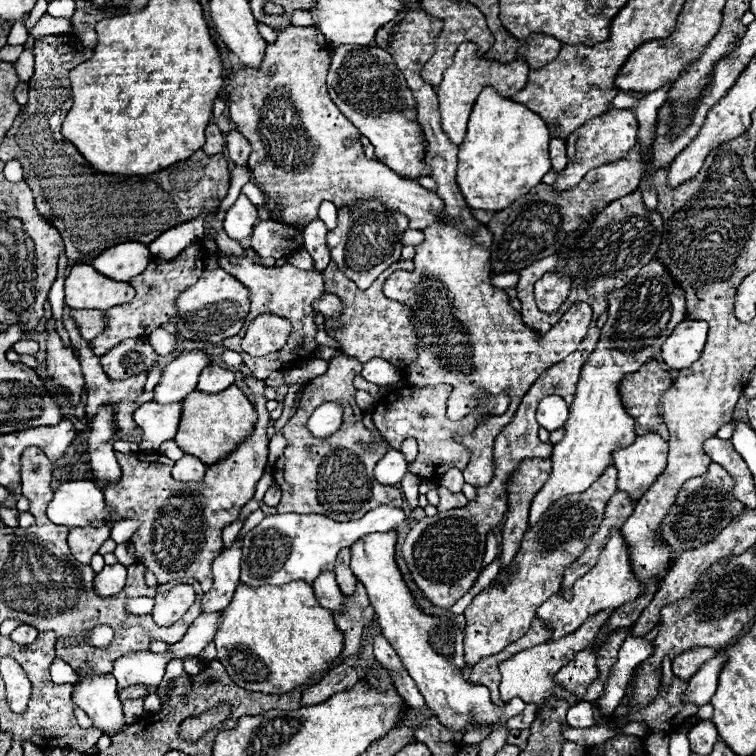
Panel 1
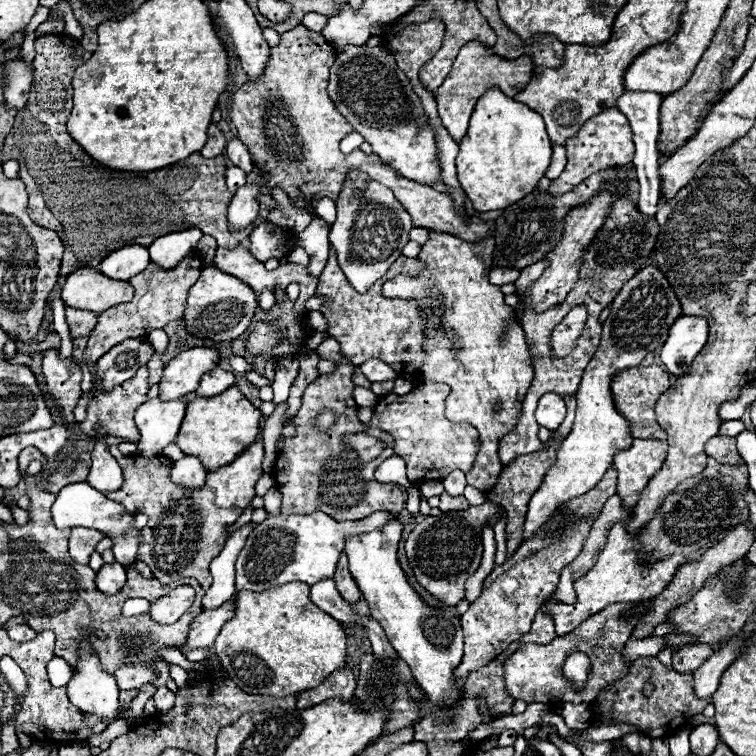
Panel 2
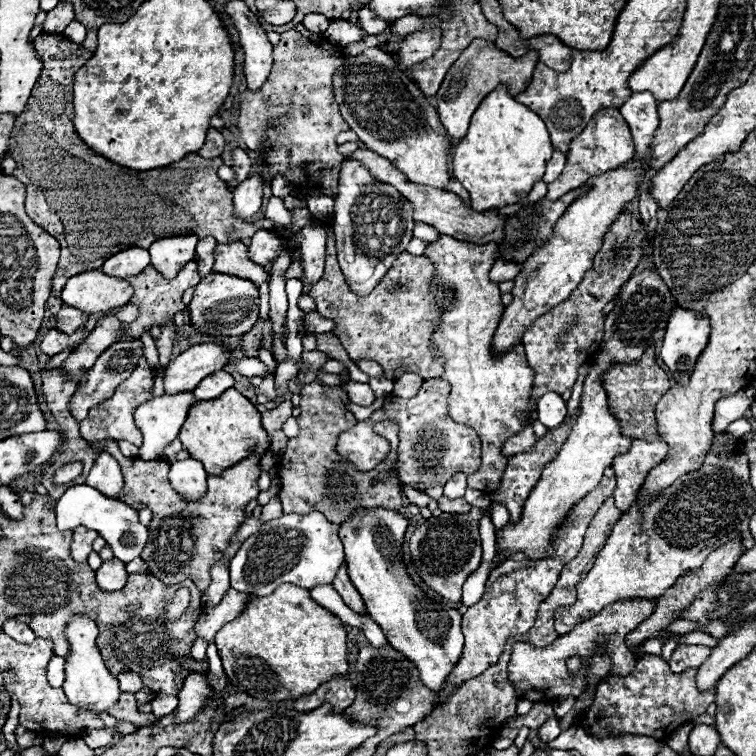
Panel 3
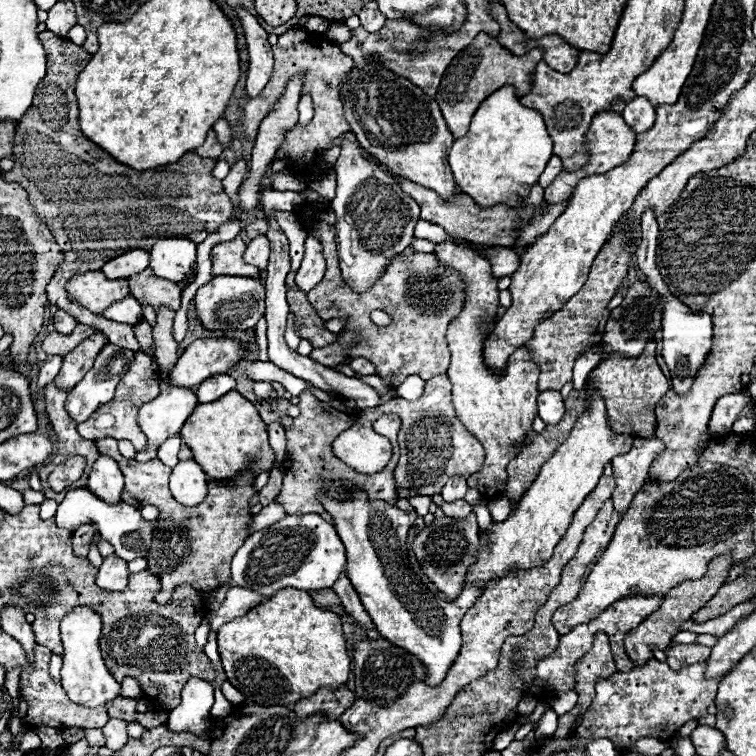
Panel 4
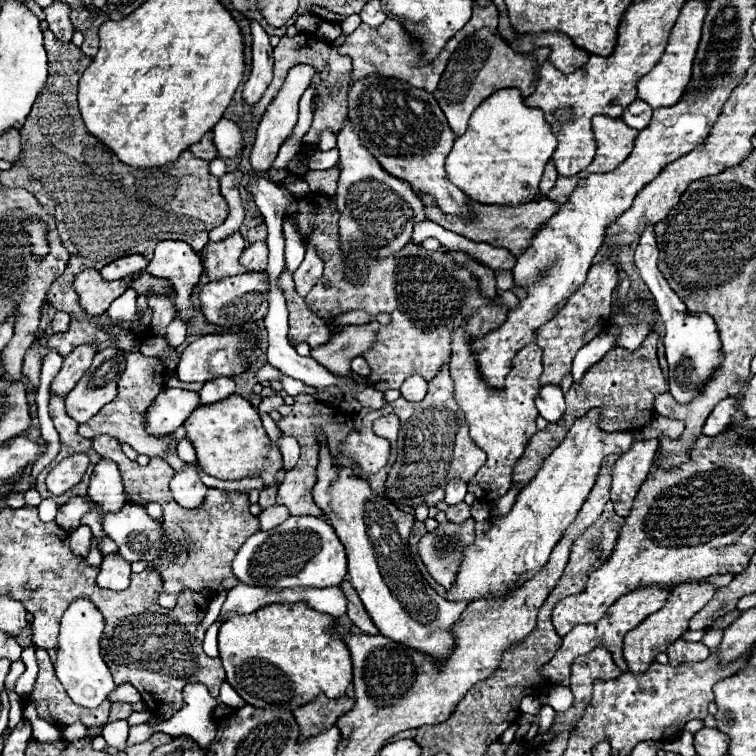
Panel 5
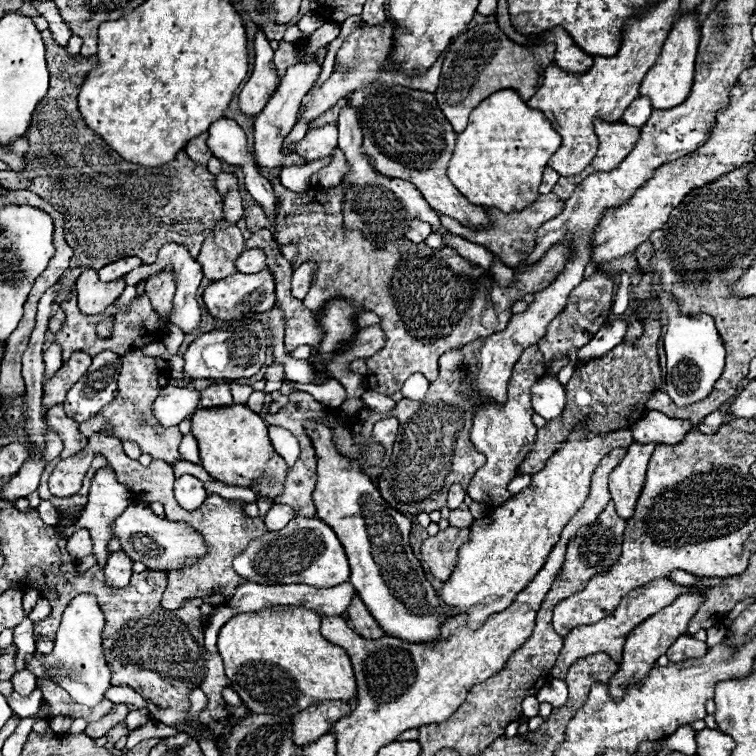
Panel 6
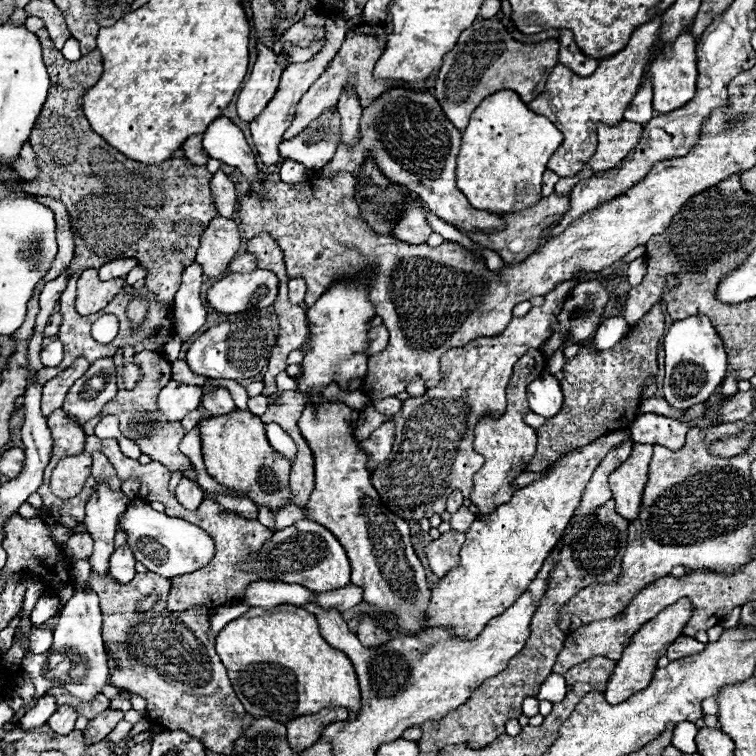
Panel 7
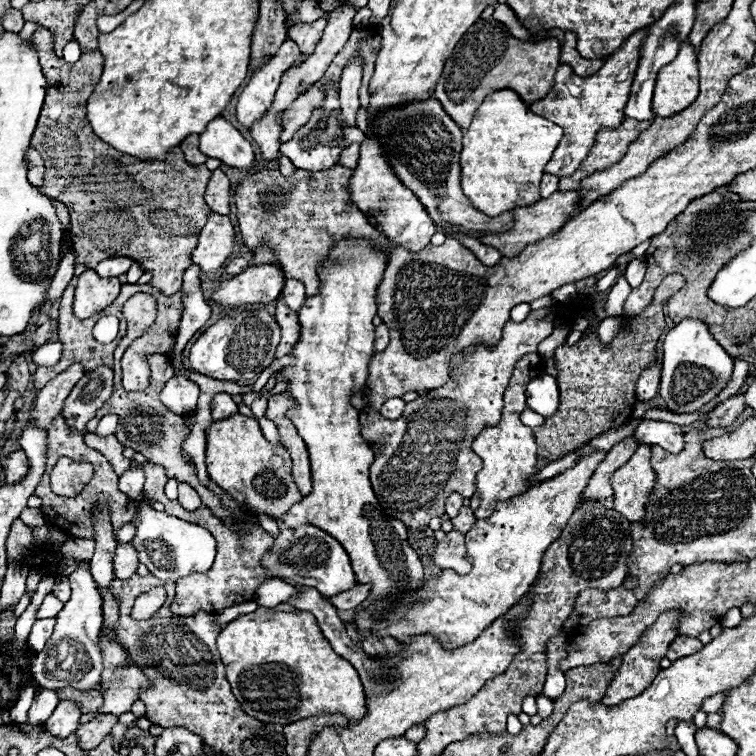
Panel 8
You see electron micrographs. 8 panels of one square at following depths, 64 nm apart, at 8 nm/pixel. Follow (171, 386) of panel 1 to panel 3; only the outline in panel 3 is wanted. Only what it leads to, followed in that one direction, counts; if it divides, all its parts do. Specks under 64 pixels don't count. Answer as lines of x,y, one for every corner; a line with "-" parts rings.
204,342
194,344
178,358
170,362
164,374
164,390
166,394
178,394
194,390
206,376
224,370
230,364
232,352
224,344

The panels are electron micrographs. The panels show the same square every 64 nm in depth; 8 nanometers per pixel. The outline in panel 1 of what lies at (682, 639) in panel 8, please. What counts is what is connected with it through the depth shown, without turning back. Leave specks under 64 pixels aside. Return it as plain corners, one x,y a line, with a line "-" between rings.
692,648
672,660
672,670
678,678
686,680
686,678
692,678
698,672
698,668
714,656
716,656
716,650
712,648

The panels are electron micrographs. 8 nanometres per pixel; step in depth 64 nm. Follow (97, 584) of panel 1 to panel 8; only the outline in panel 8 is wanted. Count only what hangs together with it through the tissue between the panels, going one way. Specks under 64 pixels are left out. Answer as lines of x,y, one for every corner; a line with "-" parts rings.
128,542
128,544
118,544
116,554
114,554
114,576
118,580
128,580
136,574
138,568
138,552
136,548

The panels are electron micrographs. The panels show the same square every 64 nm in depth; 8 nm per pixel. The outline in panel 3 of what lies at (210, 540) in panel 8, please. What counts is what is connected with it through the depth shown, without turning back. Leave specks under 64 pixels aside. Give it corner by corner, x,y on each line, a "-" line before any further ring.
86,484
68,488
64,492
64,496
56,502
54,513
59,530
74,530
78,526
88,526
88,528
96,530
108,542
108,546
114,550
114,556
122,562
130,562
130,560
138,558
140,552
144,550
144,544
148,542
148,526
138,522
138,510
130,508
128,504
124,504
120,500
102,496
100,492
96,492
94,488
90,488

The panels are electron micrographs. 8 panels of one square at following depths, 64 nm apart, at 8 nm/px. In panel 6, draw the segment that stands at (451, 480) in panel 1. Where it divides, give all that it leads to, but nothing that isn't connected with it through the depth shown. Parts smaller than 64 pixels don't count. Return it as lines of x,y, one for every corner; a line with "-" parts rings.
452,486
450,492
448,492
448,508
450,508
450,510
458,508
458,506
462,504
464,496
466,496
466,492
462,490
462,486

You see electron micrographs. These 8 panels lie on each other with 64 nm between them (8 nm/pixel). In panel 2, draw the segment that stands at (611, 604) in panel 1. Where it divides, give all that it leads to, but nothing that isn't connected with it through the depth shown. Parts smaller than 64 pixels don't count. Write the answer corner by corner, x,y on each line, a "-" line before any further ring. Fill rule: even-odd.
708,458
708,464
700,476
692,476
682,480
664,504
660,504
660,512
644,526
644,532
632,536
626,532
628,522
632,520
632,512
608,534
608,542
602,548
598,562
594,568
580,580
576,580
574,588
578,594
576,604
566,606
560,602
546,602
550,616
556,624
556,634
564,636
572,632
580,622
588,616
604,610
616,602
642,602
652,600
664,586
670,584
672,576
678,572
680,564
688,560
700,560
712,544
718,544
728,528
736,524
744,524
748,520
748,502
744,500
744,492
748,490
748,468
744,464
730,466
720,464
714,458
-
654,558
654,562
648,562

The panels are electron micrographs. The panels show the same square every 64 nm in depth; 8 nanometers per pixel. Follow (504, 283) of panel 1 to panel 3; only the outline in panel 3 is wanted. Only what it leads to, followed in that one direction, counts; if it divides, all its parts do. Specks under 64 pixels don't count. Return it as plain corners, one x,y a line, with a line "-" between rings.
496,260
492,267
489,277
494,282
504,282
504,280
514,280
521,270
521,265
512,264
508,260

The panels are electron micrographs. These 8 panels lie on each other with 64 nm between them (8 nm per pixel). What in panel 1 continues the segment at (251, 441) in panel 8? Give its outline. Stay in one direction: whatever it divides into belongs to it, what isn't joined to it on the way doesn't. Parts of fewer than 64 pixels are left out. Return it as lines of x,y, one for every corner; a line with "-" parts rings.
236,386
218,394
196,390
182,402
182,418
174,442
184,450
184,454
192,452
192,456
200,456
208,466
216,464
216,460
224,460
240,440
246,440
252,434
252,424
256,424
256,410

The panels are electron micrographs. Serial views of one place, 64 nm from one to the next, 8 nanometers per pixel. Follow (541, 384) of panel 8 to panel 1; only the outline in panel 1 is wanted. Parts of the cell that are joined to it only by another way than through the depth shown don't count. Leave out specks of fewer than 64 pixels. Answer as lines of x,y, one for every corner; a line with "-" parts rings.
546,396
540,400
536,410
536,420
546,430
558,430
568,420
568,404
560,396

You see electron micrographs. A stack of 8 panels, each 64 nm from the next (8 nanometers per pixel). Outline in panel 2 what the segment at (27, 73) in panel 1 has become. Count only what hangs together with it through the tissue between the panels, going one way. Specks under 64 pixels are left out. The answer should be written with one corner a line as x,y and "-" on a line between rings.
31,33
25,36
24,42
22,44
22,55
24,61
27,64
31,64
35,58
34,41
36,39
35,33

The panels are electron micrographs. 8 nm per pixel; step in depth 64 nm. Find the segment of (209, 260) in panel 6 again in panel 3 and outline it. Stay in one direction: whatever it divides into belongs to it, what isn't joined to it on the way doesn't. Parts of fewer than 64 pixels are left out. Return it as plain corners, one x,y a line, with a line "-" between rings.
240,240
232,244
216,244
214,272
246,278
246,280
252,280
256,286
260,286
262,282
268,282
270,276
264,272
264,268
250,262
246,254
248,254
248,246

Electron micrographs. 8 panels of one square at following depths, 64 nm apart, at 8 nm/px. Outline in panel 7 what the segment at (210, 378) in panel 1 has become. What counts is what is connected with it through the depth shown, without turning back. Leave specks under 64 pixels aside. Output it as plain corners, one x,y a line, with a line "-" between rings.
216,388
214,392
206,394
202,398
202,406
212,414
212,416
222,416
222,414
228,414
232,410
236,410
234,402
232,402
232,396
226,388

